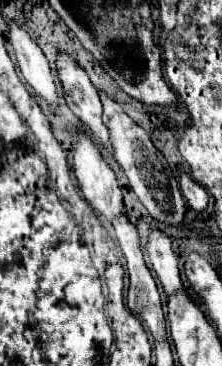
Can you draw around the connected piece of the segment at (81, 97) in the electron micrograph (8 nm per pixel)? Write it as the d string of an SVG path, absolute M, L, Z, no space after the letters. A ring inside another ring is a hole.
M68 53L56 55L56 77L60 79L60 85L64 89L66 105L78 115L92 131L92 137L112 151L108 129L102 123L102 103L98 89L88 79L88 73L80 67L80 63L70 57Z

